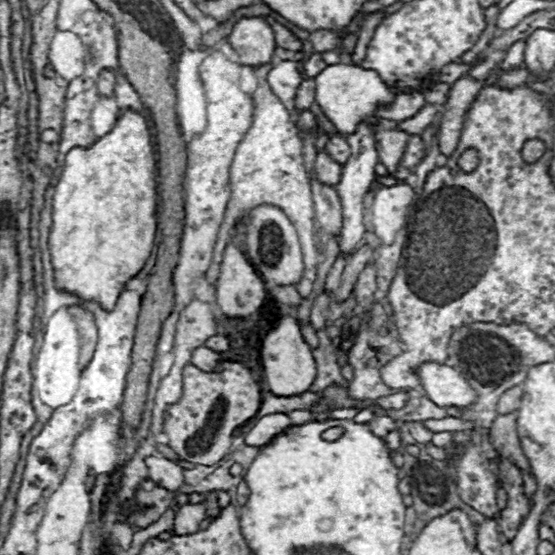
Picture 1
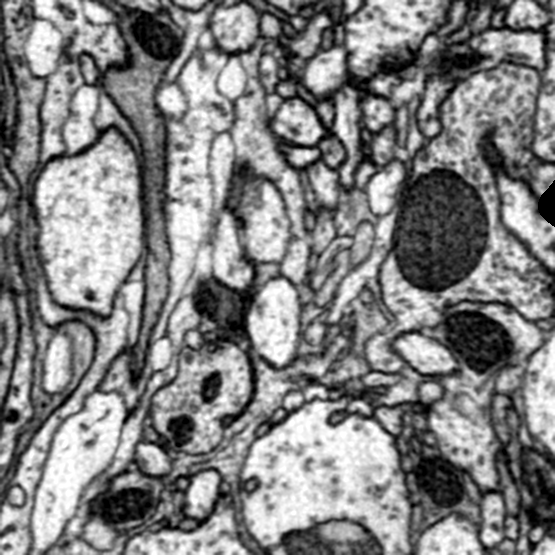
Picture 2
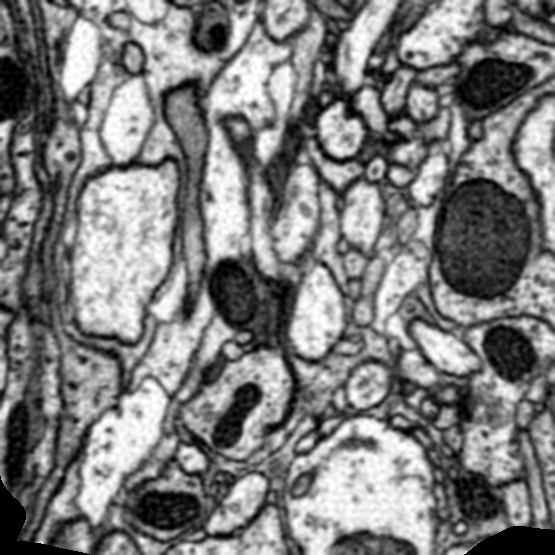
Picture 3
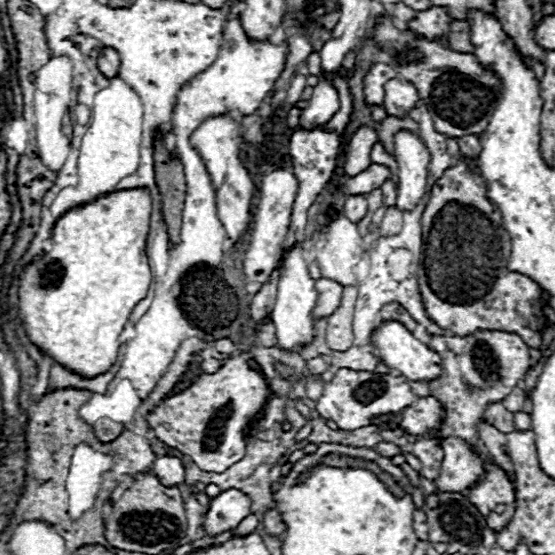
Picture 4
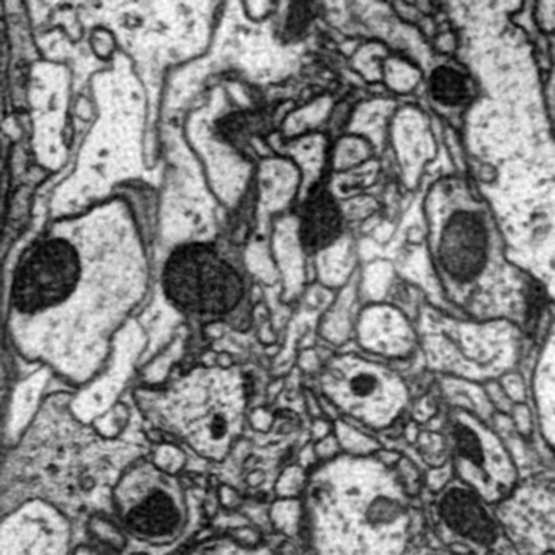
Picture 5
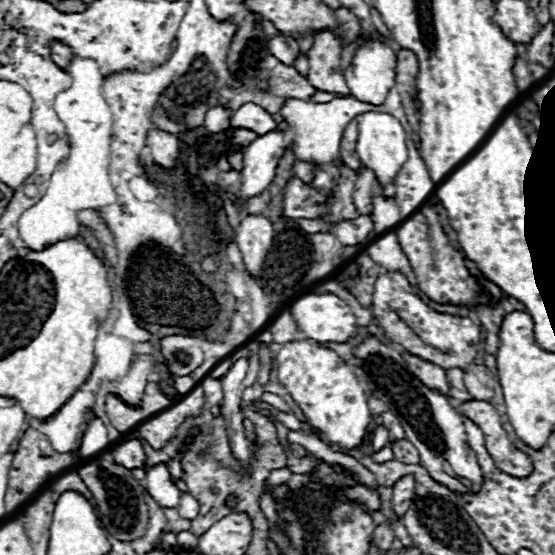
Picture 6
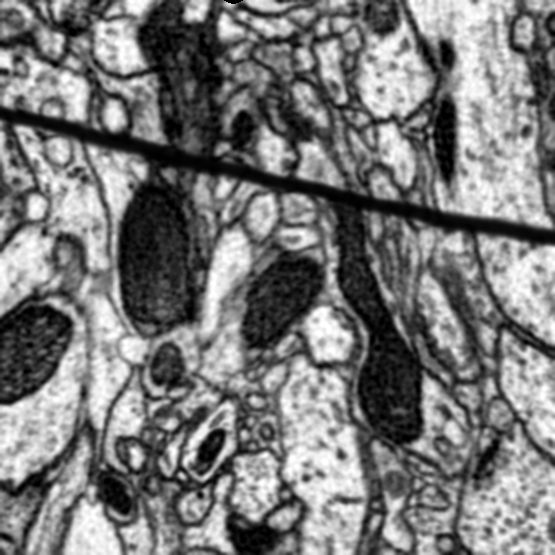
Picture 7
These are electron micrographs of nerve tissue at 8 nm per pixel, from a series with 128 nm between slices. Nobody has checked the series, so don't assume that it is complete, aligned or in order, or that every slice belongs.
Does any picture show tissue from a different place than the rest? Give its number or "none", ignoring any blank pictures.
none

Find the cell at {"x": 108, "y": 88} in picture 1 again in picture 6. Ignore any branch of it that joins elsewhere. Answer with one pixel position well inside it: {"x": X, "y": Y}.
{"x": 62, "y": 55}

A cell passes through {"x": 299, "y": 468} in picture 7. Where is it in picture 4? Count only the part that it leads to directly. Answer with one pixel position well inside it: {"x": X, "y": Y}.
{"x": 354, "y": 397}

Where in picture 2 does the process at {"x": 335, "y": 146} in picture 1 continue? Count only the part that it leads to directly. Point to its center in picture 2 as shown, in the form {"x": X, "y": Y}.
{"x": 333, "y": 152}

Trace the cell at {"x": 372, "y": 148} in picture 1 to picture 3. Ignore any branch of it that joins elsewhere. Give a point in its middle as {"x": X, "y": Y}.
{"x": 395, "y": 94}

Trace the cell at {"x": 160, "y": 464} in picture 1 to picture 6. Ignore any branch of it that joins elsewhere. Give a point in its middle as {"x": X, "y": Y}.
{"x": 131, "y": 454}

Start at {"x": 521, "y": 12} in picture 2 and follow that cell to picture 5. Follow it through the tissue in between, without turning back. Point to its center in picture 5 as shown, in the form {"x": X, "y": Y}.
{"x": 552, "y": 12}

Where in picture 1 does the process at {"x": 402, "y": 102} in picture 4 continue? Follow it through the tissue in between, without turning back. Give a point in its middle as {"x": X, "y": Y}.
{"x": 391, "y": 144}

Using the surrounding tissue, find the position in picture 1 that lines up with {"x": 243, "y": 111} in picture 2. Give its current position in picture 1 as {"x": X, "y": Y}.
{"x": 258, "y": 114}

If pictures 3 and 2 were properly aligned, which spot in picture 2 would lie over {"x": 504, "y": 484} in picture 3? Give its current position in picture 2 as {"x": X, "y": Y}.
{"x": 476, "y": 478}

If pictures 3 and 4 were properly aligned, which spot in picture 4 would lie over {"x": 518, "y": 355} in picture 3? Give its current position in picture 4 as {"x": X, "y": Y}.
{"x": 497, "y": 370}

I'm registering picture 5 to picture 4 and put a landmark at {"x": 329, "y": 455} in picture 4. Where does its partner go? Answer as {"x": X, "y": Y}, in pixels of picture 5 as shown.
{"x": 330, "y": 447}

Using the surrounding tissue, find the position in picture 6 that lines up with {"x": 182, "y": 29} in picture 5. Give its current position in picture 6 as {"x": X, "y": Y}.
{"x": 144, "y": 50}

